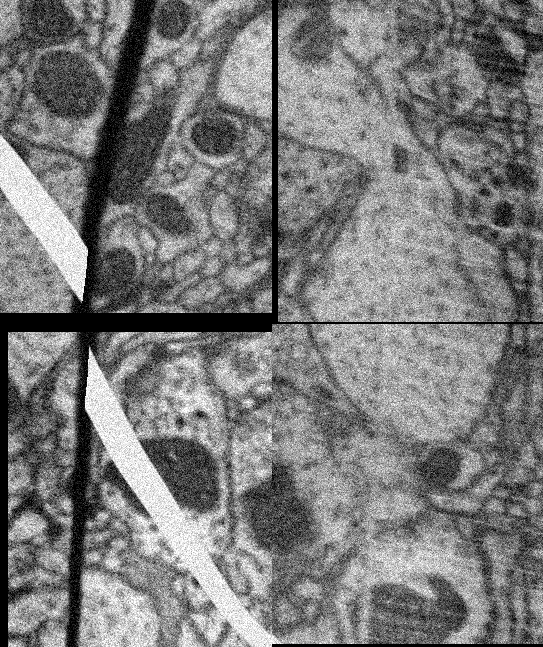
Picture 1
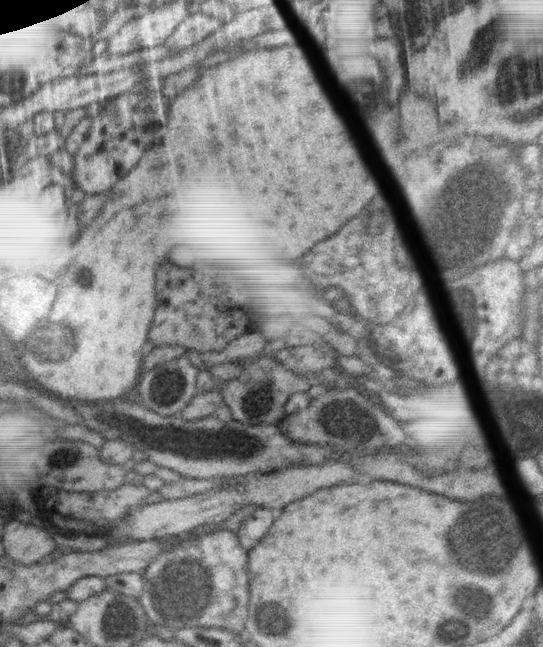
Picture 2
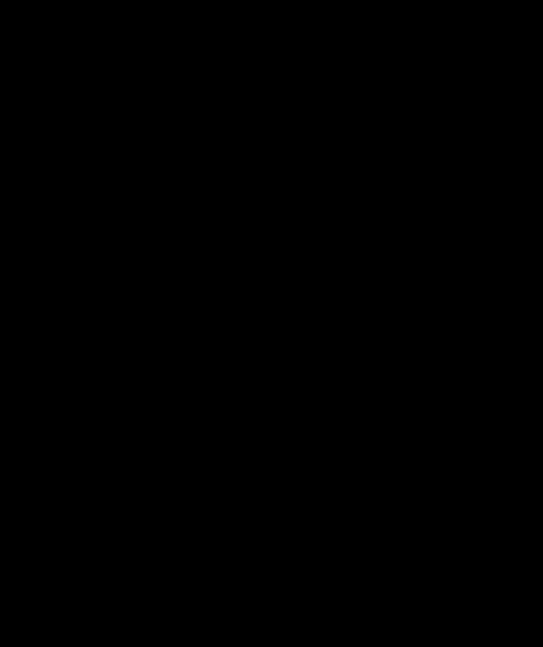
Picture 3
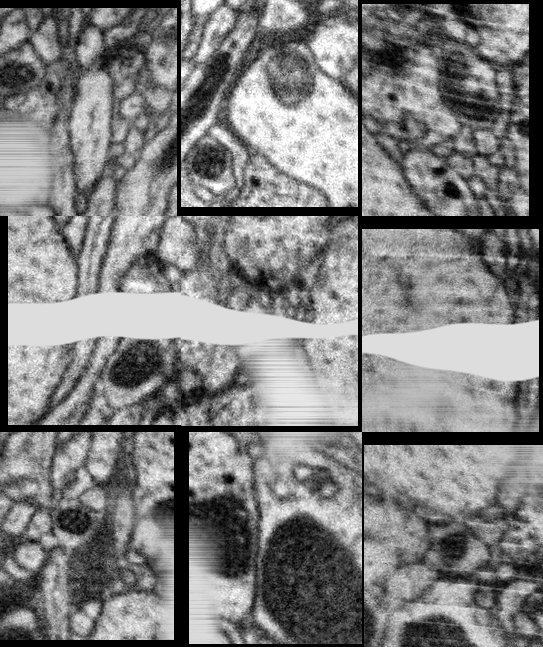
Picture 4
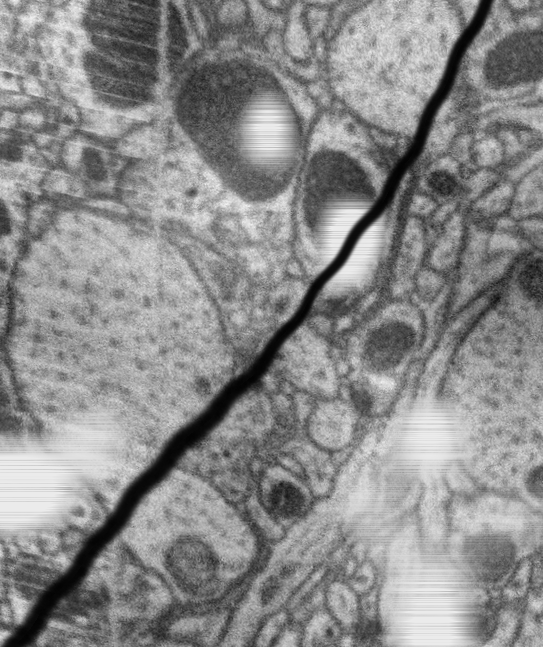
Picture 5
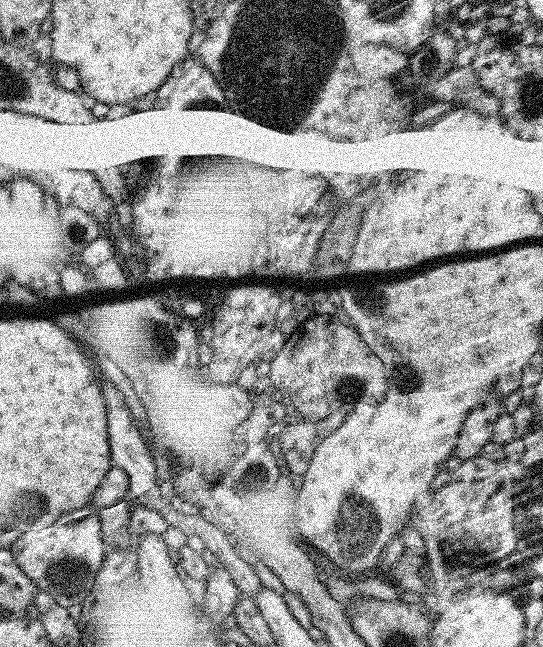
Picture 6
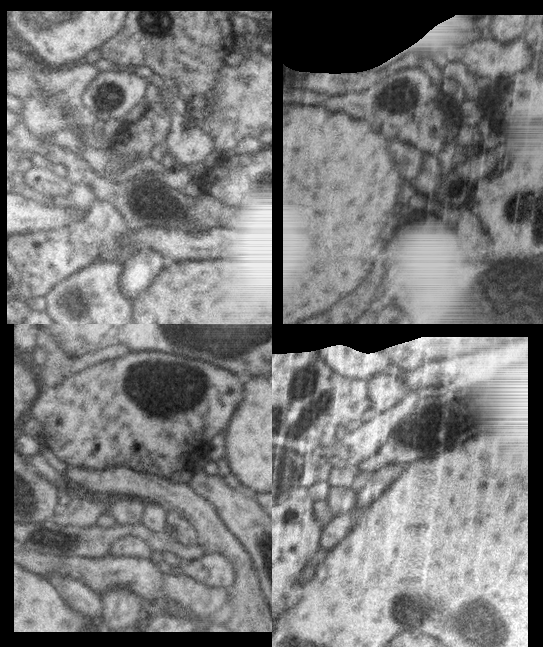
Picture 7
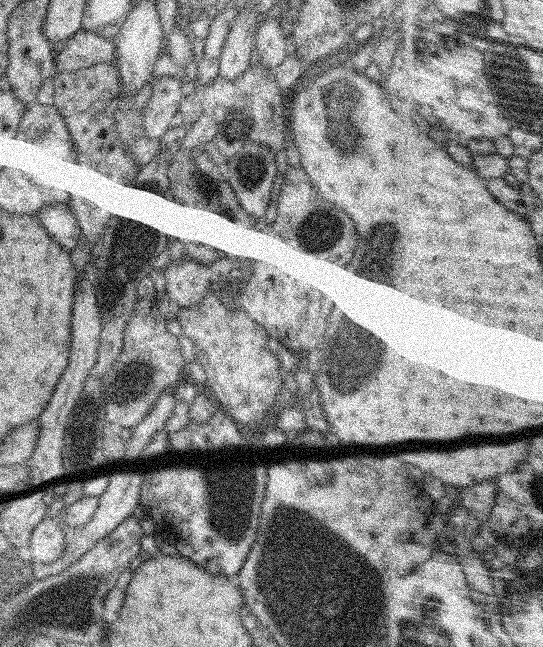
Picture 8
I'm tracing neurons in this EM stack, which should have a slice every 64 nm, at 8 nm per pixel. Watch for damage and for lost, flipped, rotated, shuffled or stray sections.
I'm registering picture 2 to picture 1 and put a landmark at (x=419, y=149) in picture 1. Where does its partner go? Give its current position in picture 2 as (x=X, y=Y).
(x=119, y=205)

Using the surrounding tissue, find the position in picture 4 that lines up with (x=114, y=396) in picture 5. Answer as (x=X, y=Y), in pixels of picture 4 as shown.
(x=416, y=295)

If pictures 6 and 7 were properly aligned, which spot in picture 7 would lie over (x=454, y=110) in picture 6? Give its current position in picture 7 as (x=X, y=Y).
(x=401, y=175)

